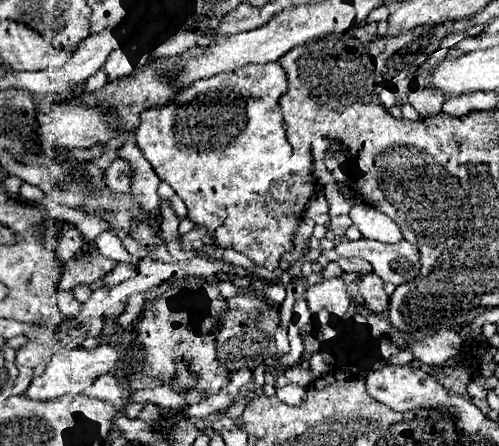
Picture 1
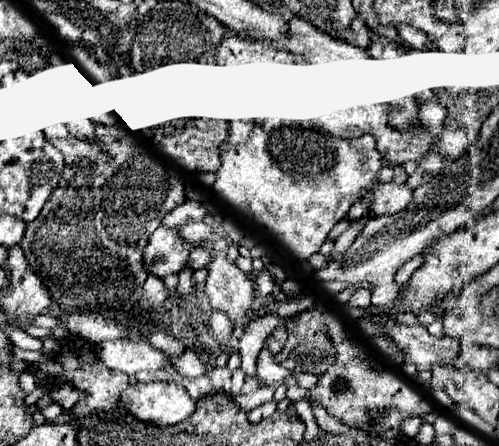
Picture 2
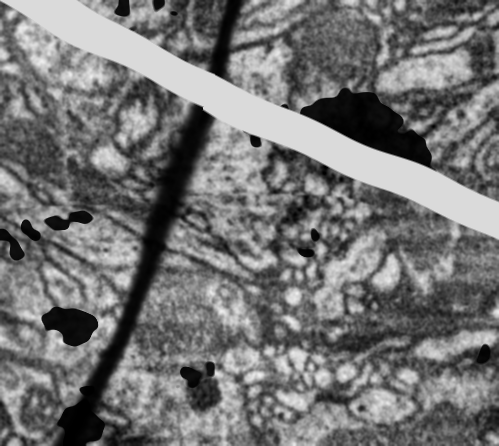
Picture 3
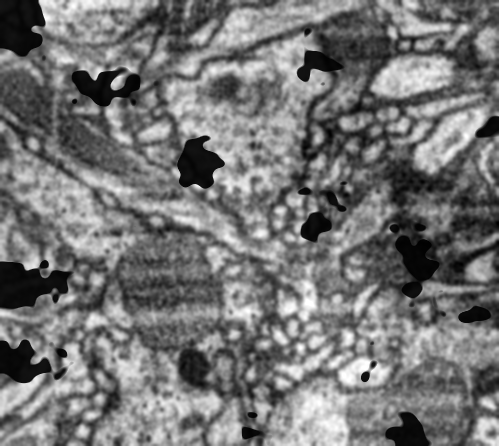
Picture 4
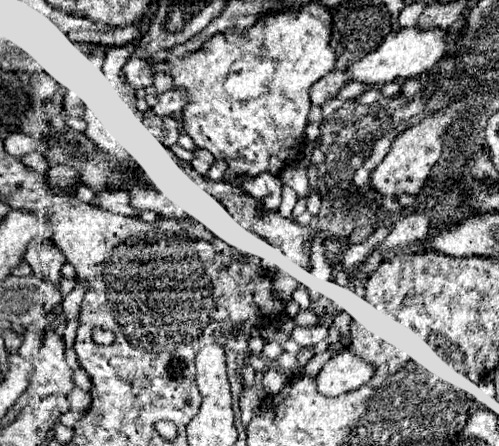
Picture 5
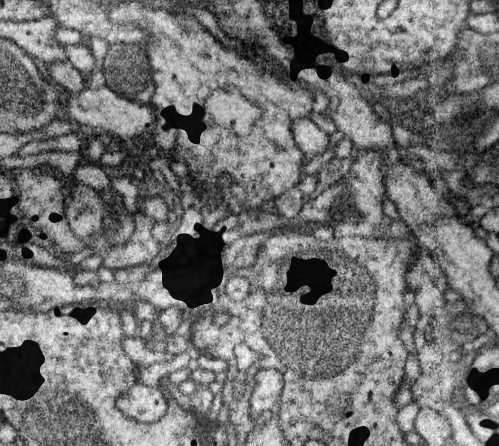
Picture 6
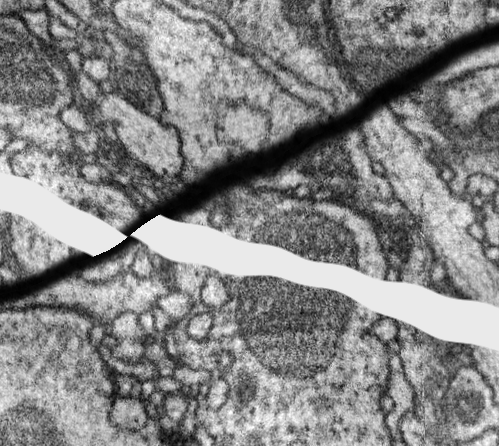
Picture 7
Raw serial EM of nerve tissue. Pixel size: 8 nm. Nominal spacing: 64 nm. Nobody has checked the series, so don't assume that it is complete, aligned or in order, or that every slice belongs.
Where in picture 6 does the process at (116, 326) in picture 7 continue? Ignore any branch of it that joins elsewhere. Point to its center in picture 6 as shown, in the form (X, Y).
(144, 312)

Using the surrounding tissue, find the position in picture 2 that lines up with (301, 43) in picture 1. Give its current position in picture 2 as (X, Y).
(211, 15)

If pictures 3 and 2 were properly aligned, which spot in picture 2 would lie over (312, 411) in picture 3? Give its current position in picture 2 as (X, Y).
(231, 415)

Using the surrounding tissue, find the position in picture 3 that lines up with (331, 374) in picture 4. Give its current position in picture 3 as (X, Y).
(340, 406)

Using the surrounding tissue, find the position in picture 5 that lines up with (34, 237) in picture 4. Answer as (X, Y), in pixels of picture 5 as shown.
(19, 237)

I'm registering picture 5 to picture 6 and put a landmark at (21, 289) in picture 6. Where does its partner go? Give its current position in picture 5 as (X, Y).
(478, 234)

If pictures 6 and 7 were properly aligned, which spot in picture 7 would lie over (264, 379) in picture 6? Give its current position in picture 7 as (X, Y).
(244, 381)

